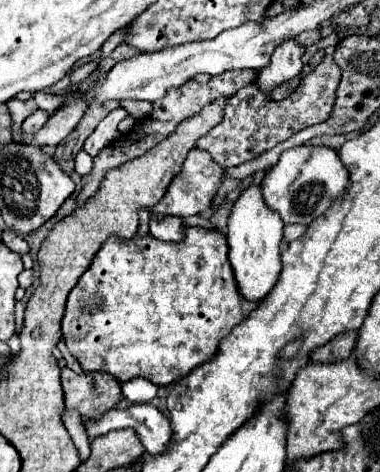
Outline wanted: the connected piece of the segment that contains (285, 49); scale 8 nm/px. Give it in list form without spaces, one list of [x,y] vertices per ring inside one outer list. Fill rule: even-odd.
[[[296,40],[282,42],[282,46],[278,46],[278,50],[274,50],[270,66],[266,66],[258,72],[258,86],[262,86],[262,92],[266,94],[272,88],[276,88],[278,84],[298,76],[304,66],[304,62],[302,62],[304,52],[306,52],[306,48],[298,46]]]

